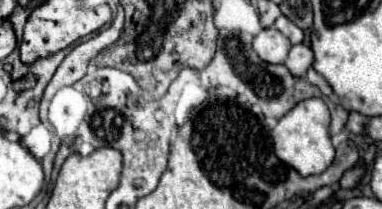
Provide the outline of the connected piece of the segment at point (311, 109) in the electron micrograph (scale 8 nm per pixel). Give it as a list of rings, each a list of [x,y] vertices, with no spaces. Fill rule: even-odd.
[[[308,98],[308,100],[298,102],[272,128],[272,142],[274,142],[276,156],[282,162],[290,164],[292,168],[298,168],[302,176],[324,172],[334,160],[334,146],[330,142],[328,126],[330,126],[330,112],[322,98]]]

